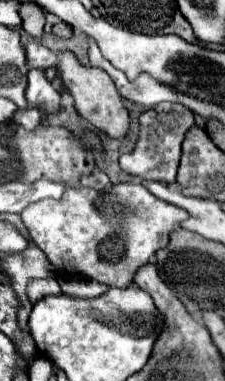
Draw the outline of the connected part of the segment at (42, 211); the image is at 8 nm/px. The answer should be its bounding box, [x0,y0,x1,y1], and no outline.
[20,182,188,288]

